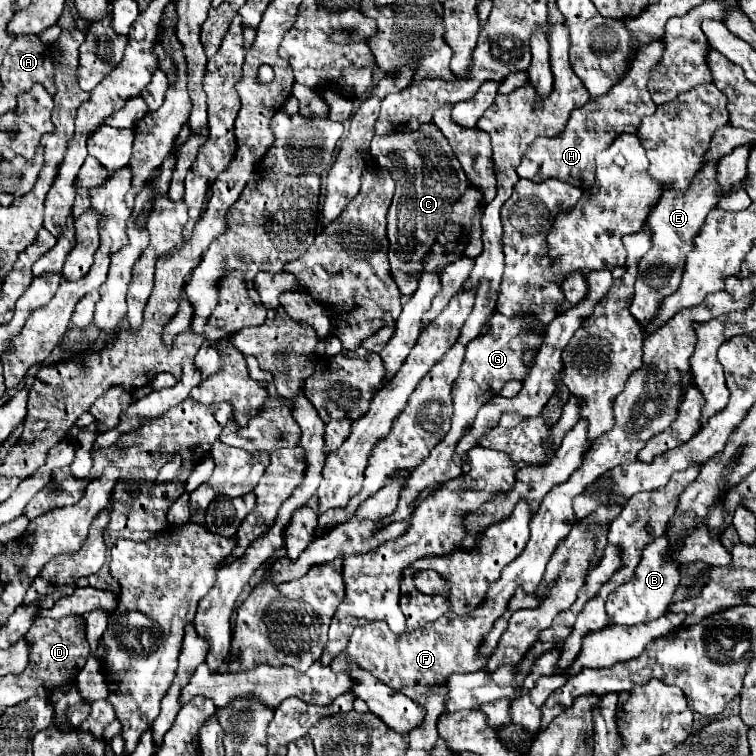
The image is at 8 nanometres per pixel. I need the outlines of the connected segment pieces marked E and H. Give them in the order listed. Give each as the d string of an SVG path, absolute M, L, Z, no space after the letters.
M716 161L706 163L698 177L690 183L690 189L686 193L662 193L658 205L648 215L648 225L652 233L654 247L642 261L638 261L638 281L636 281L636 293L630 305L630 313L642 321L642 329L654 321L654 315L658 313L658 303L662 303L662 297L668 297L674 293L682 281L682 269L686 255L694 249L694 237L700 233L700 227L704 225L706 215L716 207L720 195L720 185L716 183Z
M662 39L650 41L650 45L642 45L626 77L620 83L616 83L614 89L606 93L606 97L598 97L598 101L588 101L586 105L582 105L582 109L574 109L570 121L566 123L566 129L558 137L540 137L538 141L534 141L530 151L522 155L518 177L528 179L532 183L542 183L554 177L578 189L588 189L594 183L594 155L602 149L608 149L614 137L618 137L618 133L636 133L642 117L652 115L656 111L656 103L650 99L646 81L650 69L656 61L660 61L660 57Z

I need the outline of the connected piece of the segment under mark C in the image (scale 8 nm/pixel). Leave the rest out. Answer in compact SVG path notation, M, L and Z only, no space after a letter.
M422 125L416 133L392 133L374 137L370 153L380 167L392 173L396 179L396 195L388 211L388 239L390 239L390 267L394 281L402 295L412 295L422 275L422 261L430 253L438 233L442 233L454 203L468 187L468 179L460 169L458 159L450 151L446 137L432 129L434 125Z

